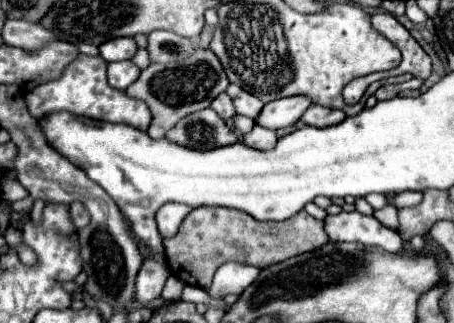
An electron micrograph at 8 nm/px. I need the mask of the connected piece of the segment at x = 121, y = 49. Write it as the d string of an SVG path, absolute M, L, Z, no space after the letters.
M113 38L103 42L103 46L99 46L99 52L107 62L131 60L133 54L137 52L137 44L133 38Z

